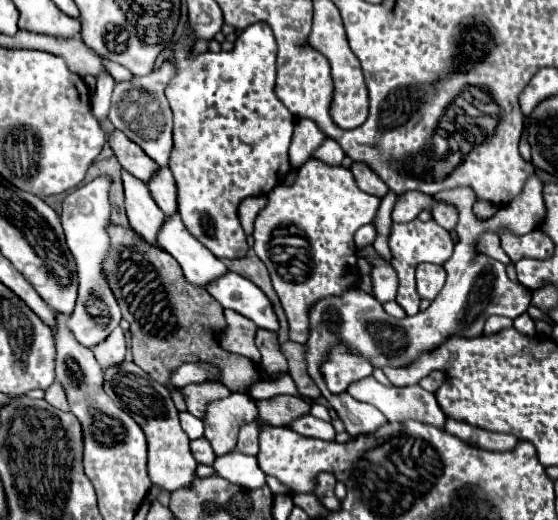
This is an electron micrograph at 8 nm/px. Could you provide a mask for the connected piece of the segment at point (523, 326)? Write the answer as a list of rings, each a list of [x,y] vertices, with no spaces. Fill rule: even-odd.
[[[524,312],[520,314],[516,320],[514,320],[514,328],[526,336],[534,336],[536,334],[536,326],[534,326],[534,320]]]

